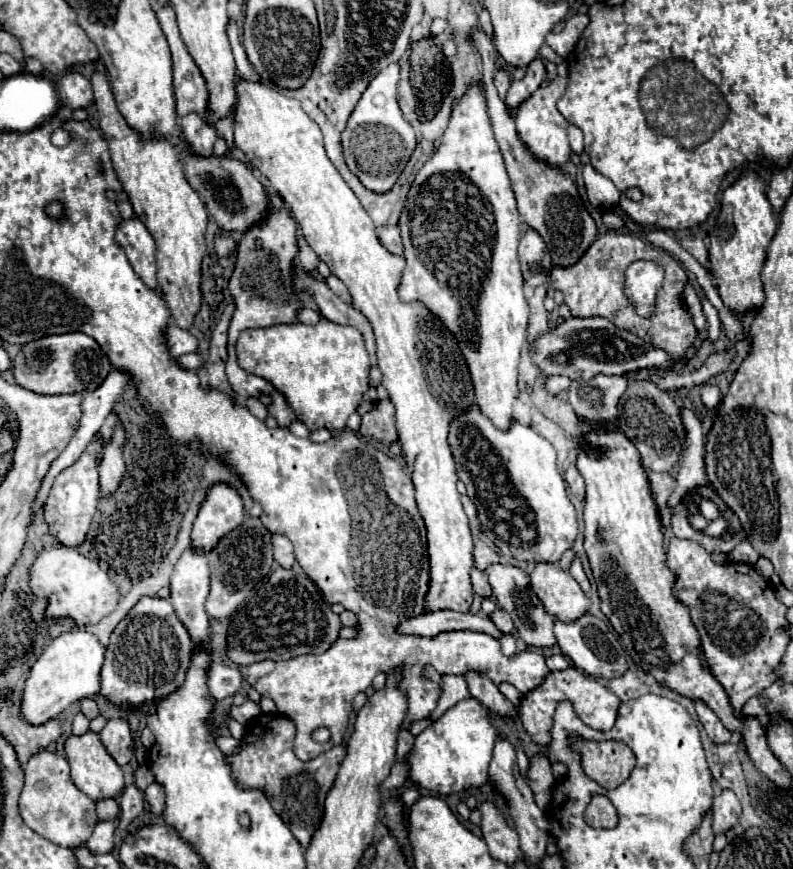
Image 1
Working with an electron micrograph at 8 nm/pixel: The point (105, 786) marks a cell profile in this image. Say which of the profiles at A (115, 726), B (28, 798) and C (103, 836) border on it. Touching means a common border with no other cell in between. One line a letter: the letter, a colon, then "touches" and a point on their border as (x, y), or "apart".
A: touches (109, 752)
B: touches (75, 783)
C: apart

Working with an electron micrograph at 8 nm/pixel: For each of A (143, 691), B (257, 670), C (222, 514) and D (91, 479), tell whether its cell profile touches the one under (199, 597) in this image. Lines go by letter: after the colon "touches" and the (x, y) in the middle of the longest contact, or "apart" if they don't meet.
A: touches (182, 622)
B: apart
C: touches (198, 547)
D: apart

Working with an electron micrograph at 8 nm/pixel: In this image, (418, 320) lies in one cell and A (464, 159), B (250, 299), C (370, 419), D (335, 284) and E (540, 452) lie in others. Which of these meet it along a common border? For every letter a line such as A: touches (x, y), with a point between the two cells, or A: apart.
A: touches (441, 323)
B: touches (287, 207)
C: touches (394, 418)
D: touches (345, 285)
E: touches (449, 444)

